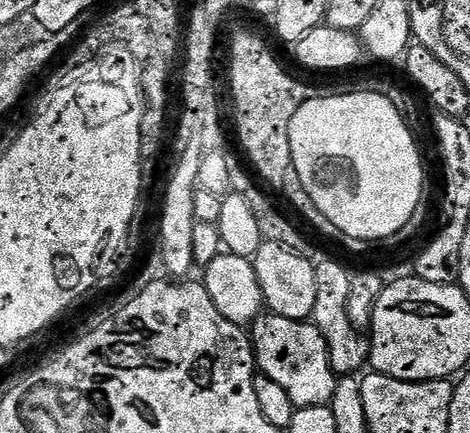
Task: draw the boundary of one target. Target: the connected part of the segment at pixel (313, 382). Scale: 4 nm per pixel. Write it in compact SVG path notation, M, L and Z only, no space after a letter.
M275 315L269 318L269 321L257 320L250 329L253 346L258 347L261 354L264 352L268 356L264 361L268 368L265 369L267 376L272 377L274 383L286 387L286 395L290 395L297 407L305 403L327 402L336 389L338 377L332 372L326 339L315 327L309 327L305 322L291 321Z

